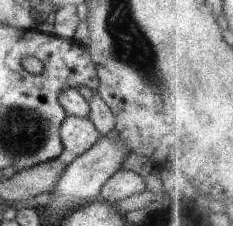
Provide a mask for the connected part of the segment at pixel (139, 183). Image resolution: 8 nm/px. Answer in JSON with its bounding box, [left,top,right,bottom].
[99,167,146,204]

